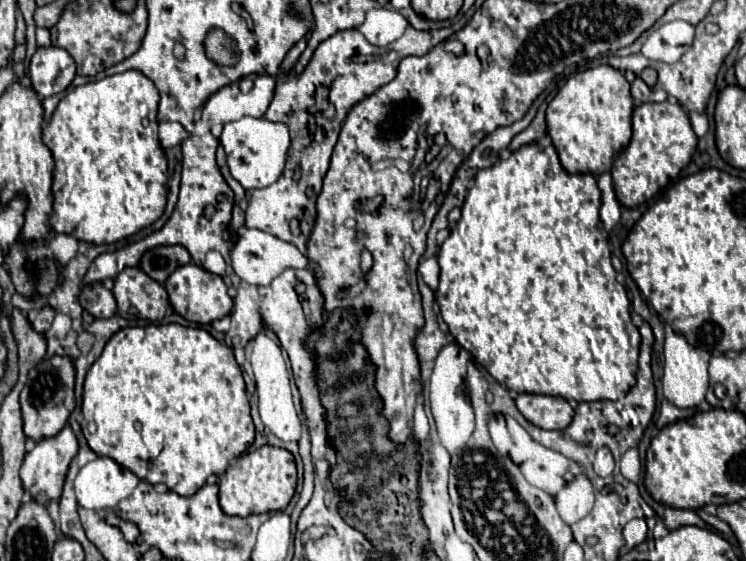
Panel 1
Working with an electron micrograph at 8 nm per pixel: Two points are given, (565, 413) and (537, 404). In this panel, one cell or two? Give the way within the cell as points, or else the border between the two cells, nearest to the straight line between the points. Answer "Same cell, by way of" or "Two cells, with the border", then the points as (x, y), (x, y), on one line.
Same cell, by way of (559, 405)

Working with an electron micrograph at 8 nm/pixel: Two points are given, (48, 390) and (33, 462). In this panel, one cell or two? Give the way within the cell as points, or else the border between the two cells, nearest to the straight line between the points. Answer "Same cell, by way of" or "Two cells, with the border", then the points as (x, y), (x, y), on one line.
Two cells, with the border (36, 442), (42, 439), (50, 439), (50, 437), (58, 435), (58, 433), (60, 433), (60, 431), (62, 431), (62, 429), (67, 424)

